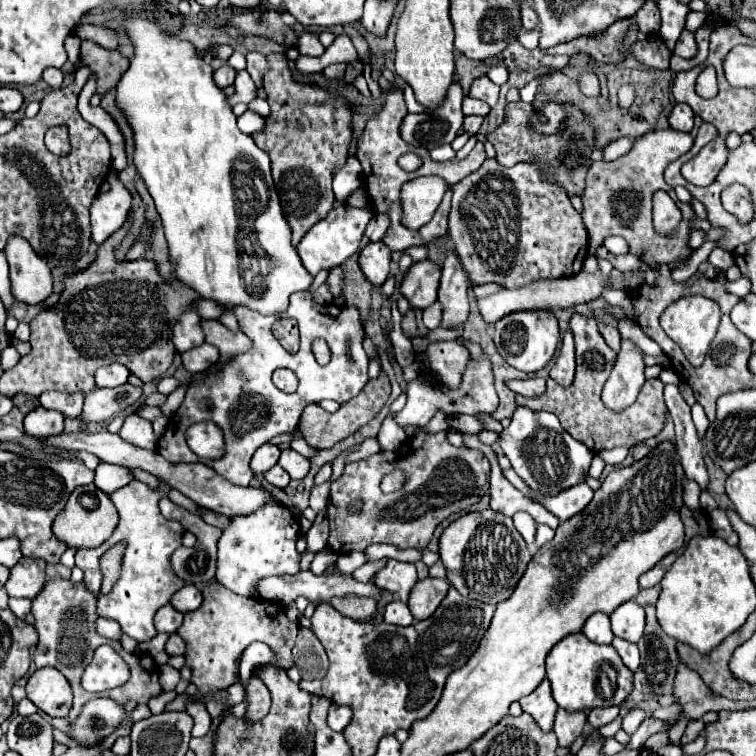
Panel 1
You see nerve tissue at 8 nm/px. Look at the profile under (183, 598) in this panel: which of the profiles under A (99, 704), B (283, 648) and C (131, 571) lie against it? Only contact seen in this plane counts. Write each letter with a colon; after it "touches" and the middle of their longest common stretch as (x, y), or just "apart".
A: apart
B: touches (197, 607)
C: touches (176, 591)

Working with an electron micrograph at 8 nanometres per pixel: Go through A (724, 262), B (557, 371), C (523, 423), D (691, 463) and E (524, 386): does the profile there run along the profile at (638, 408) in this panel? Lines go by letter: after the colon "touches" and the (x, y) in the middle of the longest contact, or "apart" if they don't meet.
A: apart
B: touches (575, 364)
C: touches (560, 425)
D: touches (664, 399)
E: touches (535, 395)

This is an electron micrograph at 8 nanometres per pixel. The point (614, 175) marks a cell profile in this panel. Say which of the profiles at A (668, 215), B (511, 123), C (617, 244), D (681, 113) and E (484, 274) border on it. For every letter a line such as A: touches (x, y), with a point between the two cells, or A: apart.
A: touches (651, 215)
B: touches (584, 179)
C: touches (618, 236)
D: touches (680, 130)
E: touches (586, 233)

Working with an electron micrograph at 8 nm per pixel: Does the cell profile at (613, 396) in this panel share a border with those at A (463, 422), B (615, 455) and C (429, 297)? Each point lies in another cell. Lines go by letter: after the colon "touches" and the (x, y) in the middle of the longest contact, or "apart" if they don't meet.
A: apart
B: apart
C: apart

